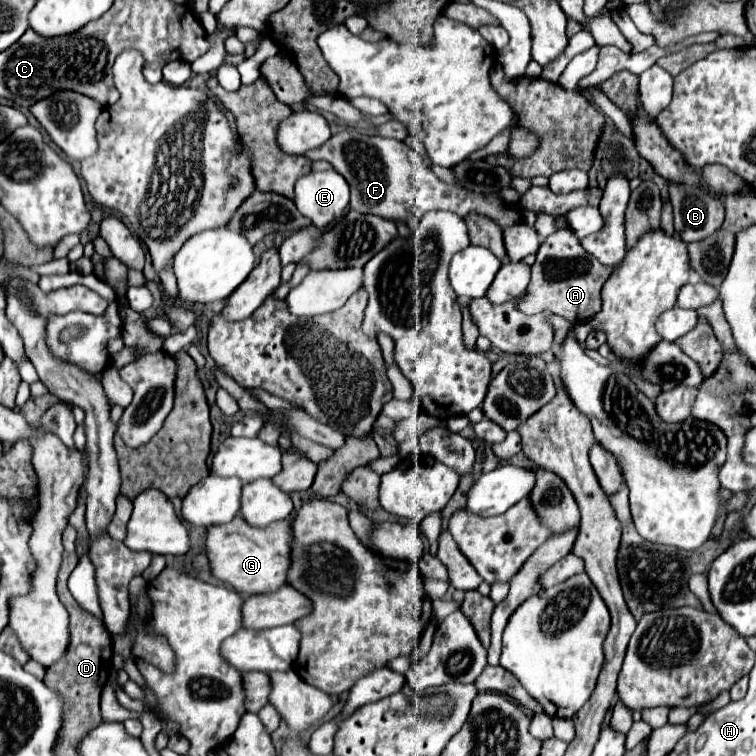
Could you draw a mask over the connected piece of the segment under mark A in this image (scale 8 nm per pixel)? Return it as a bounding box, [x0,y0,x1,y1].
[520,229,612,323]

